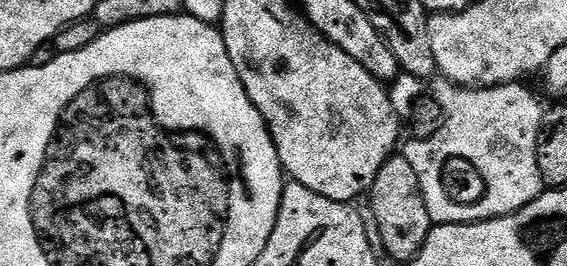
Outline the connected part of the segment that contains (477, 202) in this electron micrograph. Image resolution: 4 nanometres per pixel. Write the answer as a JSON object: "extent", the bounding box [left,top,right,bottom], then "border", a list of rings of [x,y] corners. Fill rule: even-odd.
{"extent":[402,81,545,226],"border":[[[439,81],[431,83],[430,94],[444,109],[443,128],[429,138],[409,141],[409,146],[402,150],[402,157],[410,160],[418,175],[426,212],[430,212],[433,223],[445,226],[485,222],[513,214],[534,201],[545,189],[538,172],[538,140],[545,107],[540,107],[539,100],[520,82],[469,88]],[[448,154],[468,158],[472,166],[480,166],[488,182],[444,182],[440,178],[440,166],[444,166]]]}

